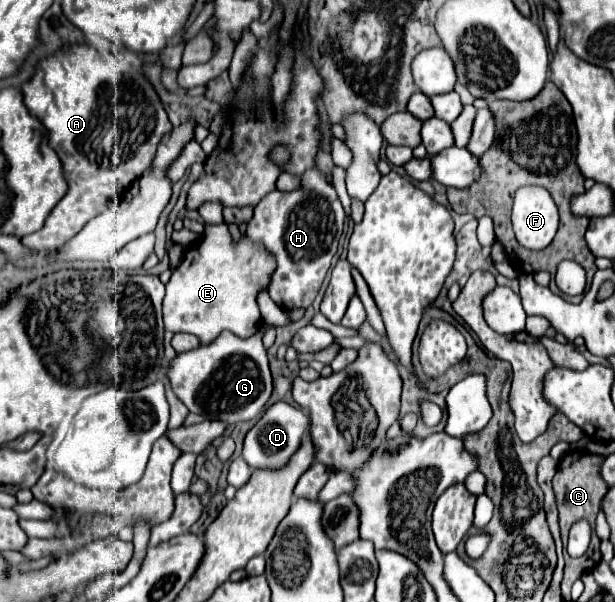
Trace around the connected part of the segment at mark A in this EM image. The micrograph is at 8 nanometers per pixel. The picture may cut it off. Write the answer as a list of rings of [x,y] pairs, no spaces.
[[[81,44],[43,60],[35,76],[27,84],[23,84],[23,102],[27,110],[45,126],[49,144],[57,152],[63,164],[65,180],[69,184],[67,194],[51,210],[43,228],[21,238],[23,246],[33,250],[61,248],[67,240],[79,234],[91,218],[103,214],[113,204],[119,204],[129,184],[149,168],[151,160],[155,158],[155,150],[161,136],[167,134],[173,126],[153,86],[141,74],[141,66],[143,62],[139,60],[139,56],[135,56],[135,52],[111,52],[109,48]]]

